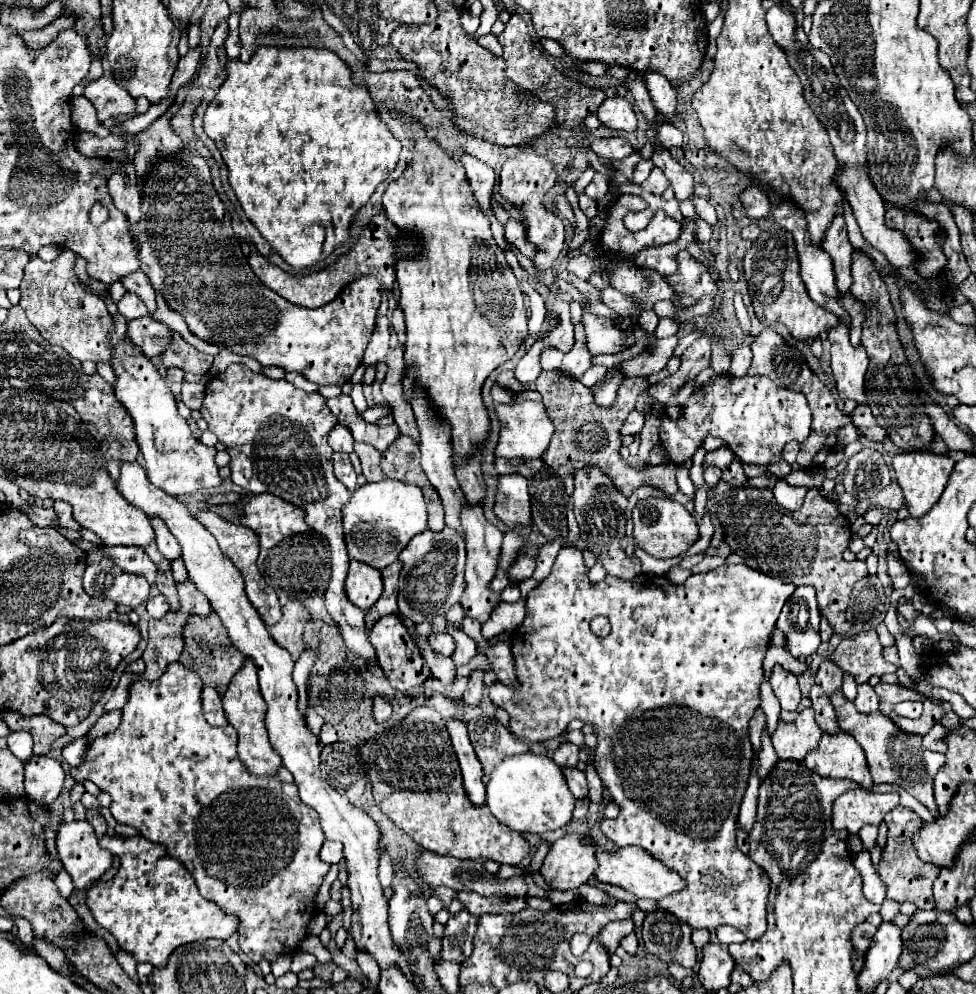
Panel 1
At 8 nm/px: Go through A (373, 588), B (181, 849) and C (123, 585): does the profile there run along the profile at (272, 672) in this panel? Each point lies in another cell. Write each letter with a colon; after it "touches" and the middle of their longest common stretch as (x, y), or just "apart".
A: apart
B: touches (311, 807)
C: apart

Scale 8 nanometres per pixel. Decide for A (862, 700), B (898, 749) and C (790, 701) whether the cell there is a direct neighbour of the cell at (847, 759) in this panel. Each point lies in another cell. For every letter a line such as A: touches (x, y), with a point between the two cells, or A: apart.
A: apart
B: touches (863, 752)
C: apart

